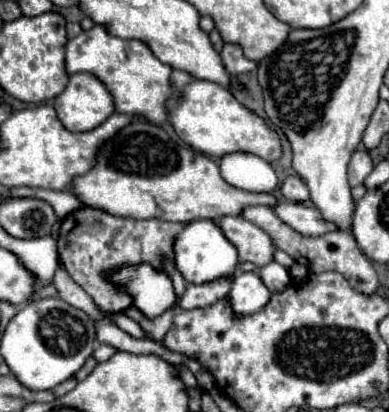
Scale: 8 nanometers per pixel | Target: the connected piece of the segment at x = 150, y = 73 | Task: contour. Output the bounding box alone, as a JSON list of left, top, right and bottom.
[66,25,174,125]

